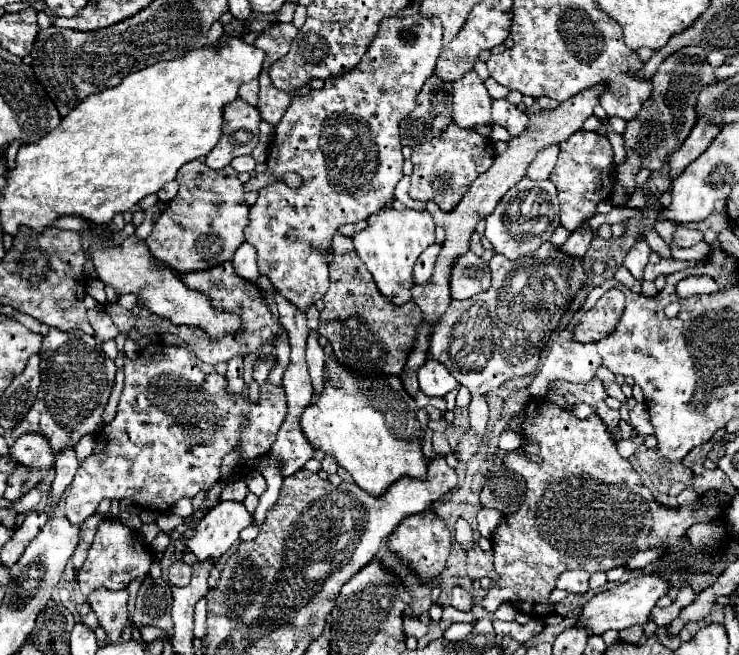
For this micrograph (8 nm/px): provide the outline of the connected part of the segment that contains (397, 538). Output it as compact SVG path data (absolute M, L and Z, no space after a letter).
M426 510L418 516L406 518L390 534L388 548L392 552L396 552L404 562L408 562L416 570L416 574L422 582L430 582L444 570L444 564L446 564L446 558L448 558L448 552L450 552L450 532L438 516L434 516L432 512Z

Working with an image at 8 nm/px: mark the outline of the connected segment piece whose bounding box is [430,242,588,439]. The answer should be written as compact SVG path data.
M550 242L540 246L534 256L526 256L520 260L508 260L502 254L494 254L494 258L488 264L492 268L492 288L488 292L476 294L468 300L452 300L446 314L440 318L440 322L432 328L430 336L430 356L434 360L440 360L448 368L448 372L458 380L458 384L466 386L470 390L470 426L473 432L484 438L486 422L488 422L488 405L486 394L502 386L510 378L528 376L534 372L540 352L544 344L550 340L552 334L562 332L580 304L584 302L584 280L588 278L588 270L584 268L582 258L570 258L558 248L554 248Z

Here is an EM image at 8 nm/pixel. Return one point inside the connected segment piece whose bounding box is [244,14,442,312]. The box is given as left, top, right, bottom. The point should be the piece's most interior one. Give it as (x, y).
(343, 139)

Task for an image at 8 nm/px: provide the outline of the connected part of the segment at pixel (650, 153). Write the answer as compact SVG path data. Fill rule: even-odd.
M688 46L672 56L668 56L658 72L652 76L652 96L648 102L642 104L640 112L628 122L626 132L622 134L626 140L626 160L624 164L616 166L616 180L624 186L628 192L628 198L634 194L634 176L638 174L640 168L648 170L658 170L662 168L668 158L678 150L678 146L688 138L692 126L696 124L696 100L698 94L704 86L712 84L714 78L714 68L706 62L706 50L698 46Z

